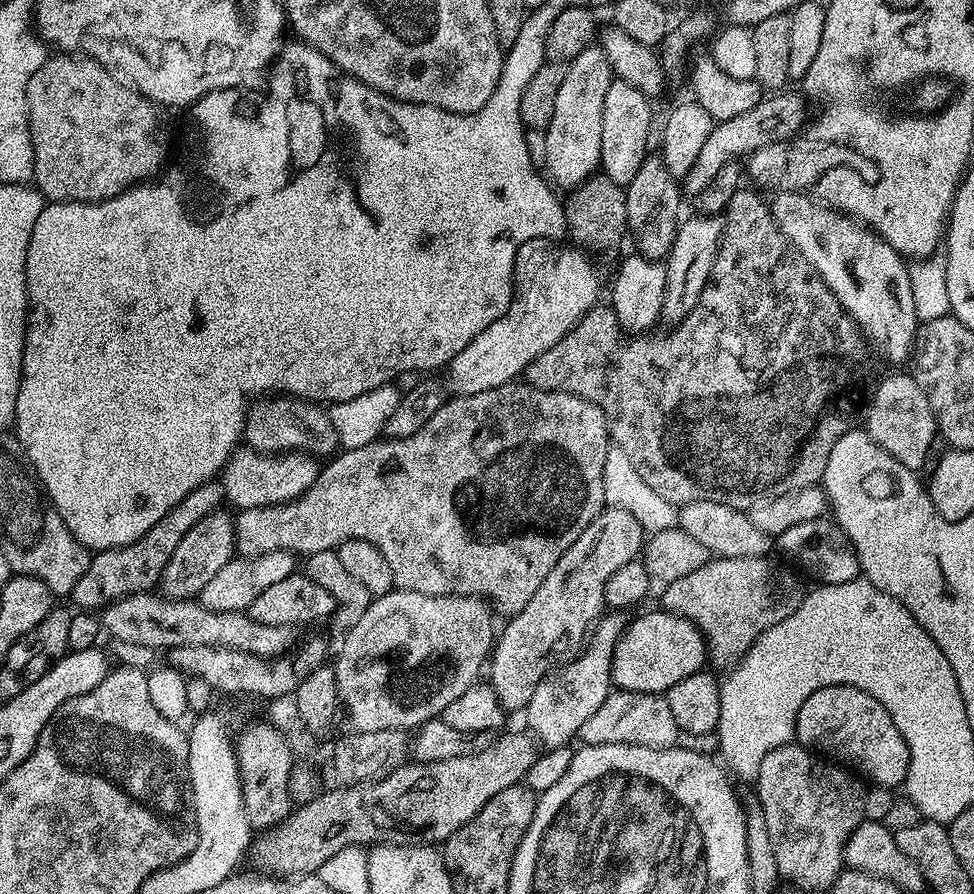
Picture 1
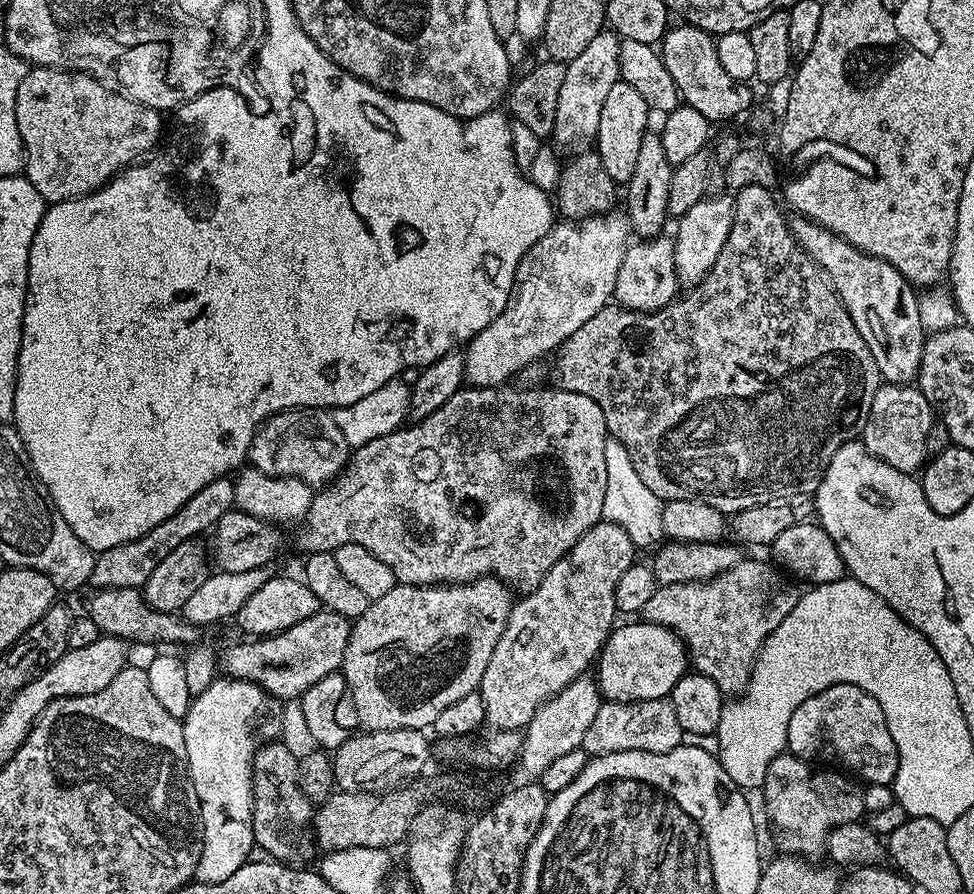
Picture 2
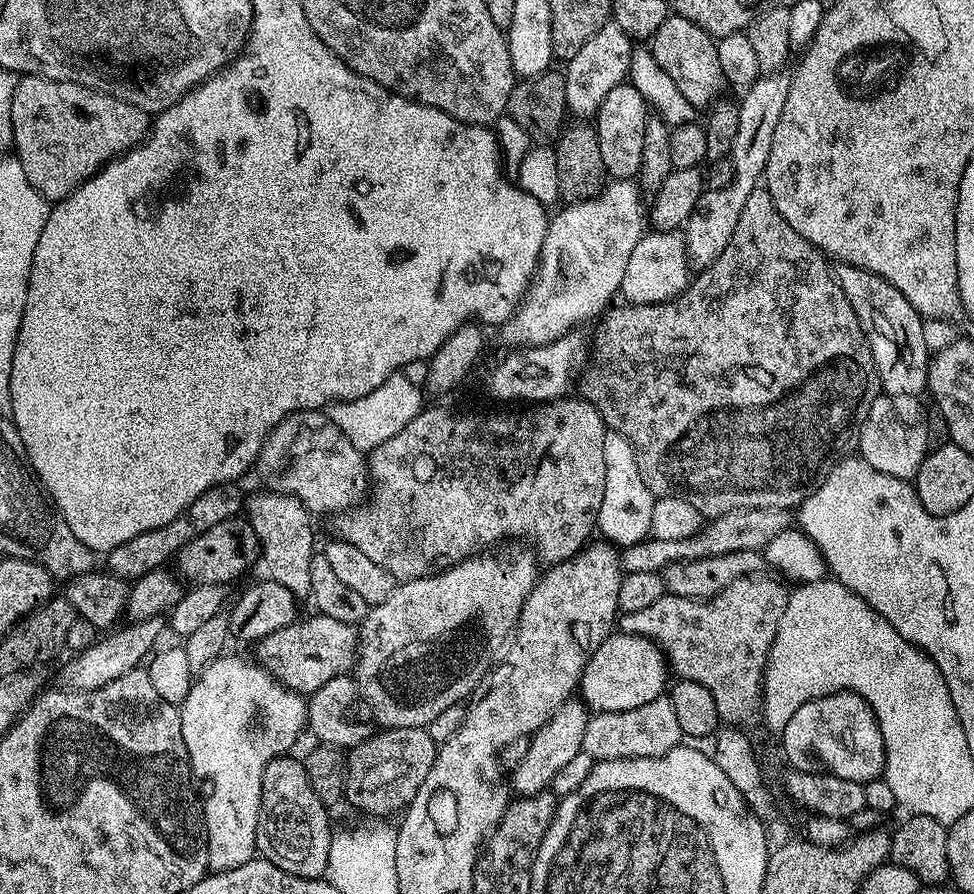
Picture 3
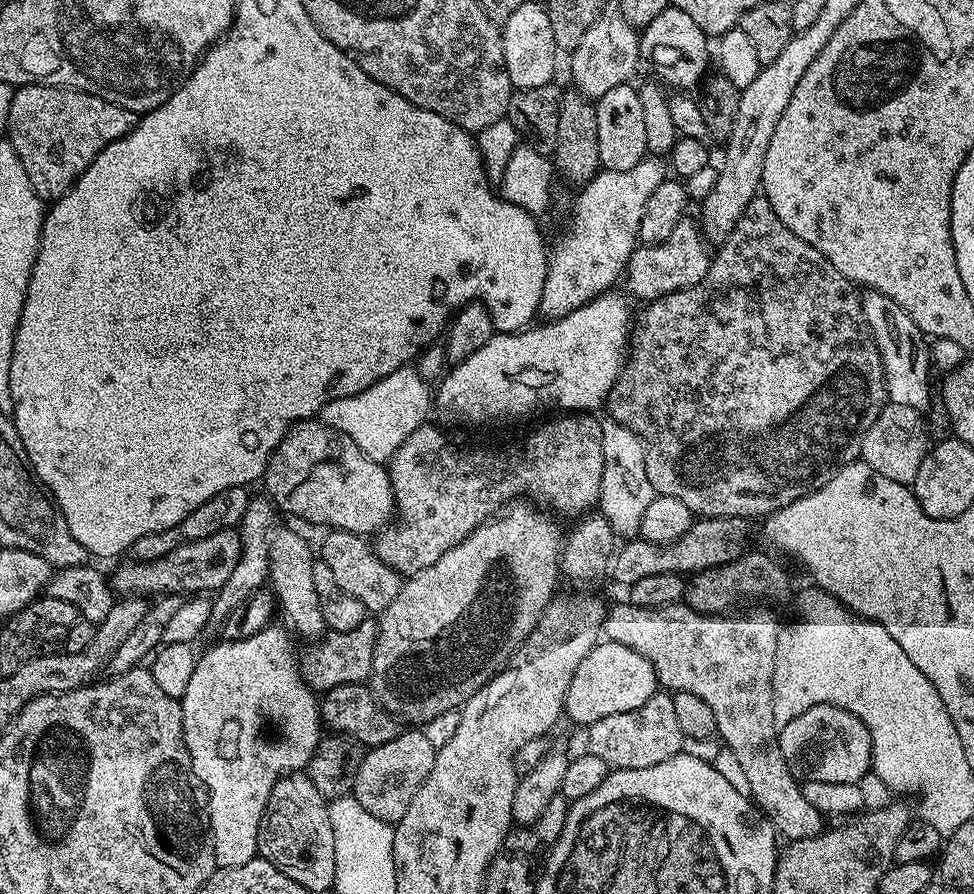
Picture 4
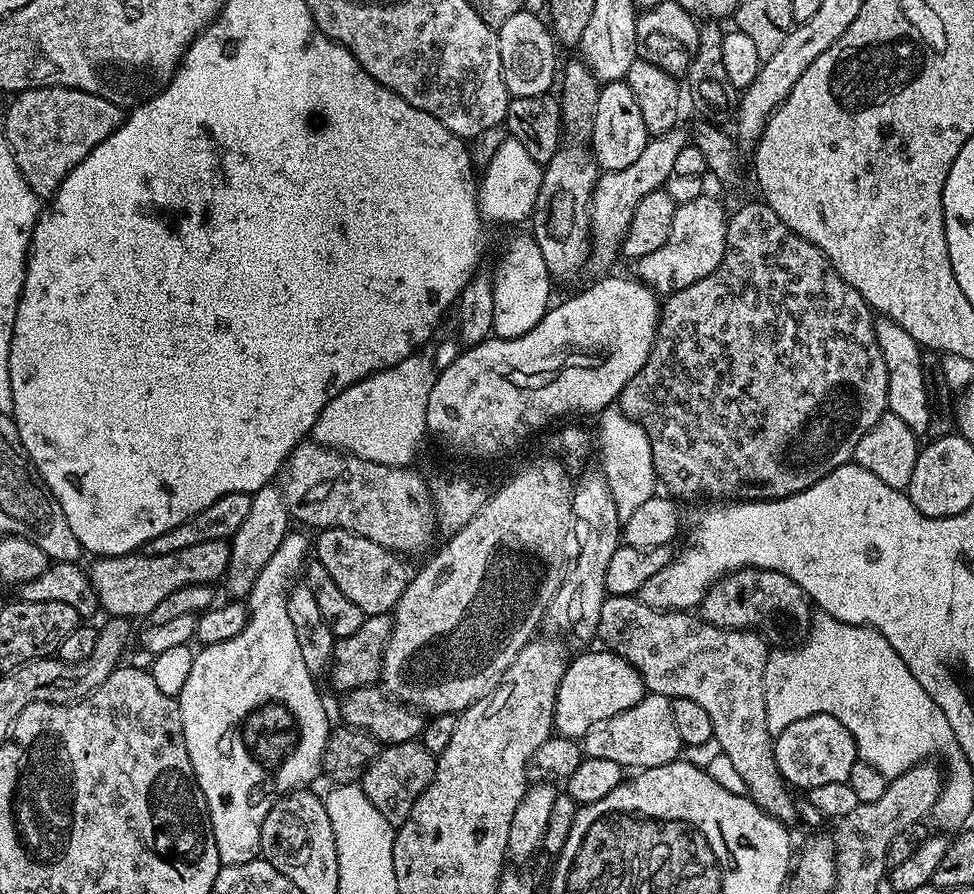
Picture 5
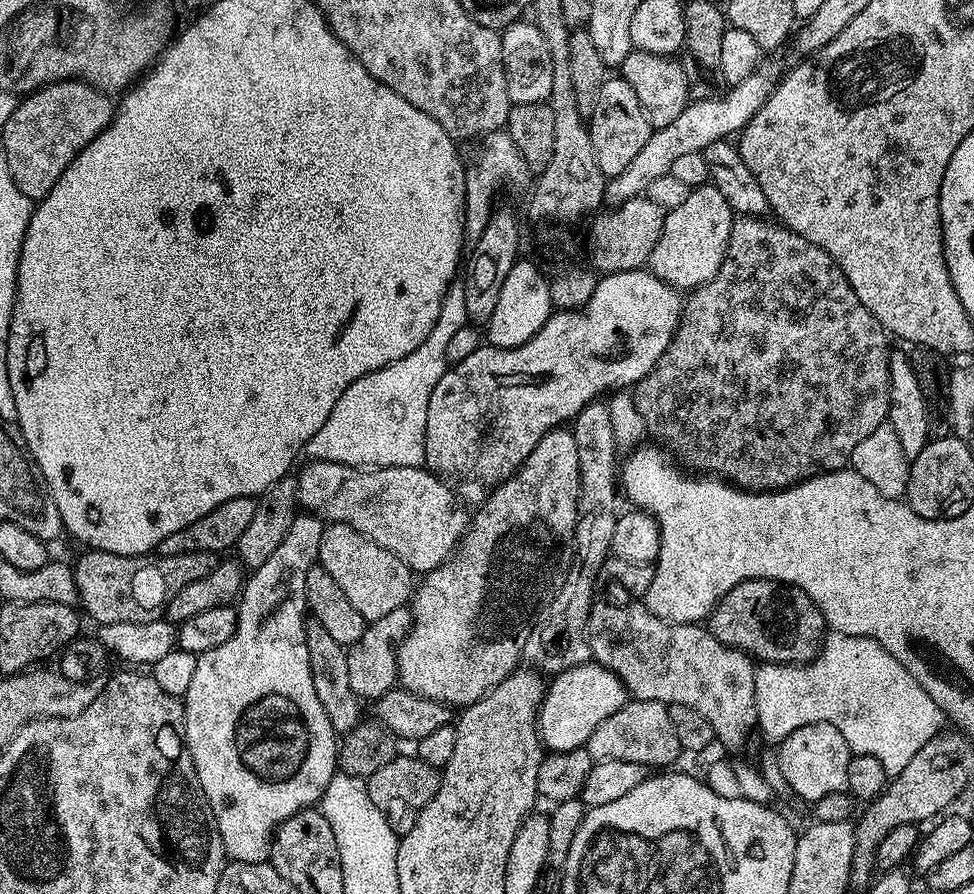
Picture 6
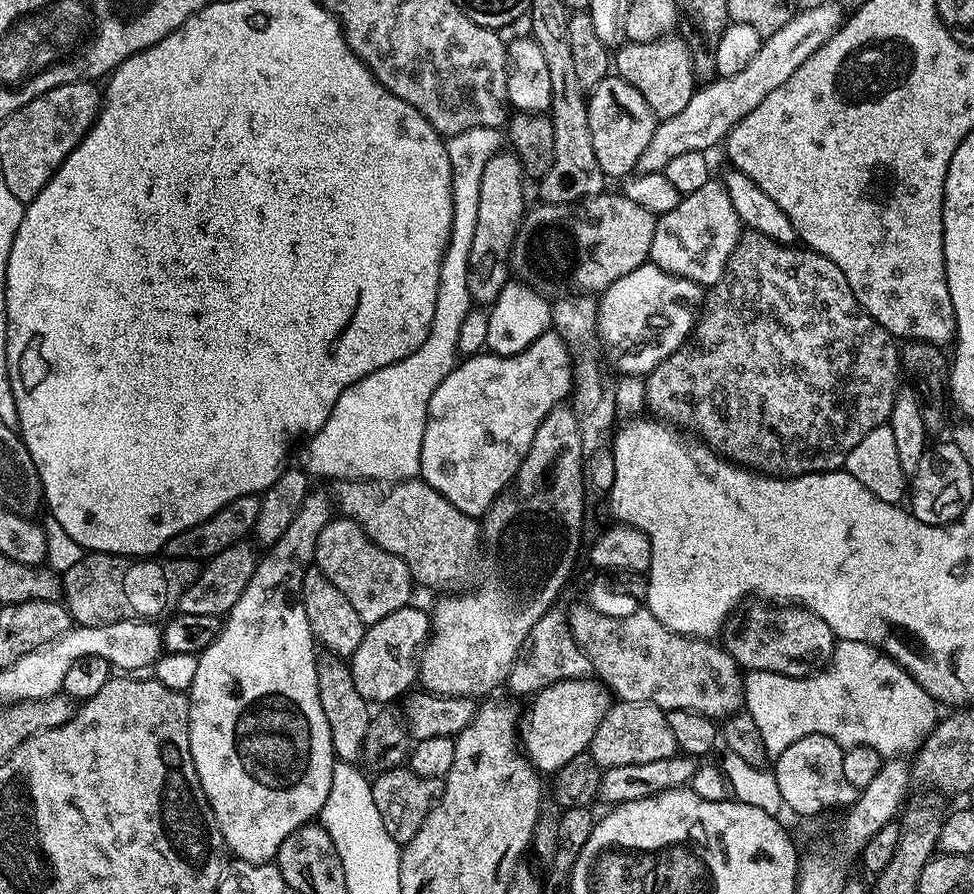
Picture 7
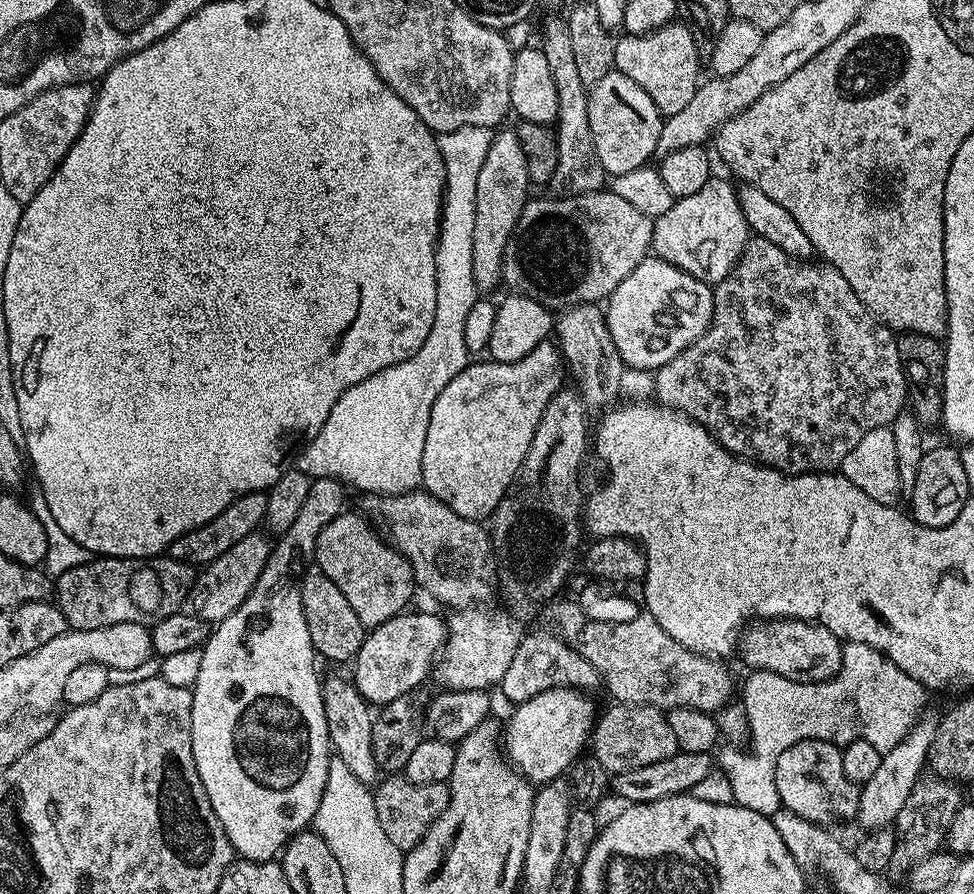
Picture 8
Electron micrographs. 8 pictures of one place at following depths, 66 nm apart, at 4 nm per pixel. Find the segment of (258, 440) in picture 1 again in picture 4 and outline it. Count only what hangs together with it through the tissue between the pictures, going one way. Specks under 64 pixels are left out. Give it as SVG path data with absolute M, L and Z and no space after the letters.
M319 419L299 420L293 424L282 438L282 442L272 452L262 477L263 491L281 513L289 512L308 524L321 524L321 529L341 528L368 538L380 531L393 519L396 499L392 493L392 483L388 469L379 460L372 460L350 438L335 432Z

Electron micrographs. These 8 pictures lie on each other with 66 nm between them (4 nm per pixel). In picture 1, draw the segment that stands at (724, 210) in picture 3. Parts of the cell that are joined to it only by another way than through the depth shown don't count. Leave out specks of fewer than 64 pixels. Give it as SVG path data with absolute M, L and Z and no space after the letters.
M701 215L681 219L676 230L674 246L668 251L664 269L666 270L666 298L662 302L660 320L675 326L682 323L698 306L702 298L702 290L710 278L710 270L714 270L714 258L718 254L720 239L724 233L723 215Z

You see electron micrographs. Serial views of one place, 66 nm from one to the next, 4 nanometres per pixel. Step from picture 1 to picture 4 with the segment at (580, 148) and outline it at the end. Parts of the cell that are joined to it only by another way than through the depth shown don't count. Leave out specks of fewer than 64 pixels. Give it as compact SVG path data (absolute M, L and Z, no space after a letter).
M605 10L586 30L582 42L571 49L572 80L575 91L589 98L598 98L606 94L606 90L614 90L614 86L629 83L636 72L636 63L641 63L640 37L637 29L631 28L622 18L619 10Z

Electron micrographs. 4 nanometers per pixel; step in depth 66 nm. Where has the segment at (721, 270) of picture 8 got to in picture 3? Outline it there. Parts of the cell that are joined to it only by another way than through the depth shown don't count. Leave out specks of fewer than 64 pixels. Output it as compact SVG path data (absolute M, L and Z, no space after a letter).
M645 231L644 237L630 253L630 262L626 265L626 275L622 277L619 295L630 304L661 304L681 296L690 283L690 261L683 231L657 232Z

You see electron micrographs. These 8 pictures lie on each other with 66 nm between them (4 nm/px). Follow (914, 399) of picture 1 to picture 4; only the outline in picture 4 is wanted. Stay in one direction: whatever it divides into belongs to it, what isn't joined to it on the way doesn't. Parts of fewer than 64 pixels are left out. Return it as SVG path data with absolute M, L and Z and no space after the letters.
M885 403L884 409L874 418L874 426L866 430L860 447L860 460L870 466L870 470L878 470L893 482L902 482L911 486L914 478L918 478L918 466L922 466L922 458L928 453L930 437L926 420L921 413L910 406L898 406Z

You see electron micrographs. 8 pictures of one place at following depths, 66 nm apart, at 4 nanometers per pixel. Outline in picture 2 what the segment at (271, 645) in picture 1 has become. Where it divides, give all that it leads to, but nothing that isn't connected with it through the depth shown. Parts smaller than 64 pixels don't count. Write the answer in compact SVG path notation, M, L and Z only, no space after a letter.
M101 588L91 593L86 615L94 618L101 634L116 636L125 642L137 640L140 644L184 644L191 646L201 639L201 629L174 612L154 610L144 600L139 588Z

